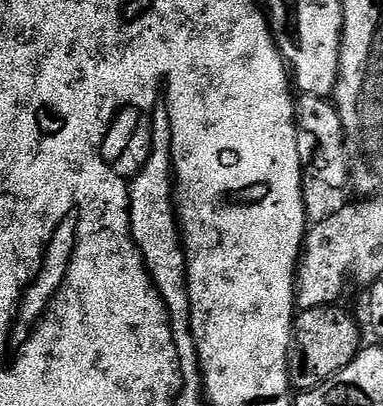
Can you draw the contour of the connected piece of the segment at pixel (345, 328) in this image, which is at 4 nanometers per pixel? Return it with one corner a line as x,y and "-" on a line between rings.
322,305
316,309
304,309
296,316
289,358
291,384
296,390
316,389
322,381
349,367
351,360
359,354
364,344
363,333
354,315
339,308

